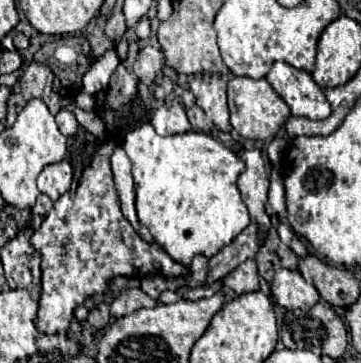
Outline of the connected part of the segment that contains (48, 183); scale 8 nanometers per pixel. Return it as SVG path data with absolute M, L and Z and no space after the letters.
M66 160L46 166L38 176L38 190L50 196L50 200L58 200L64 192L70 190L70 184L72 184L72 166Z

